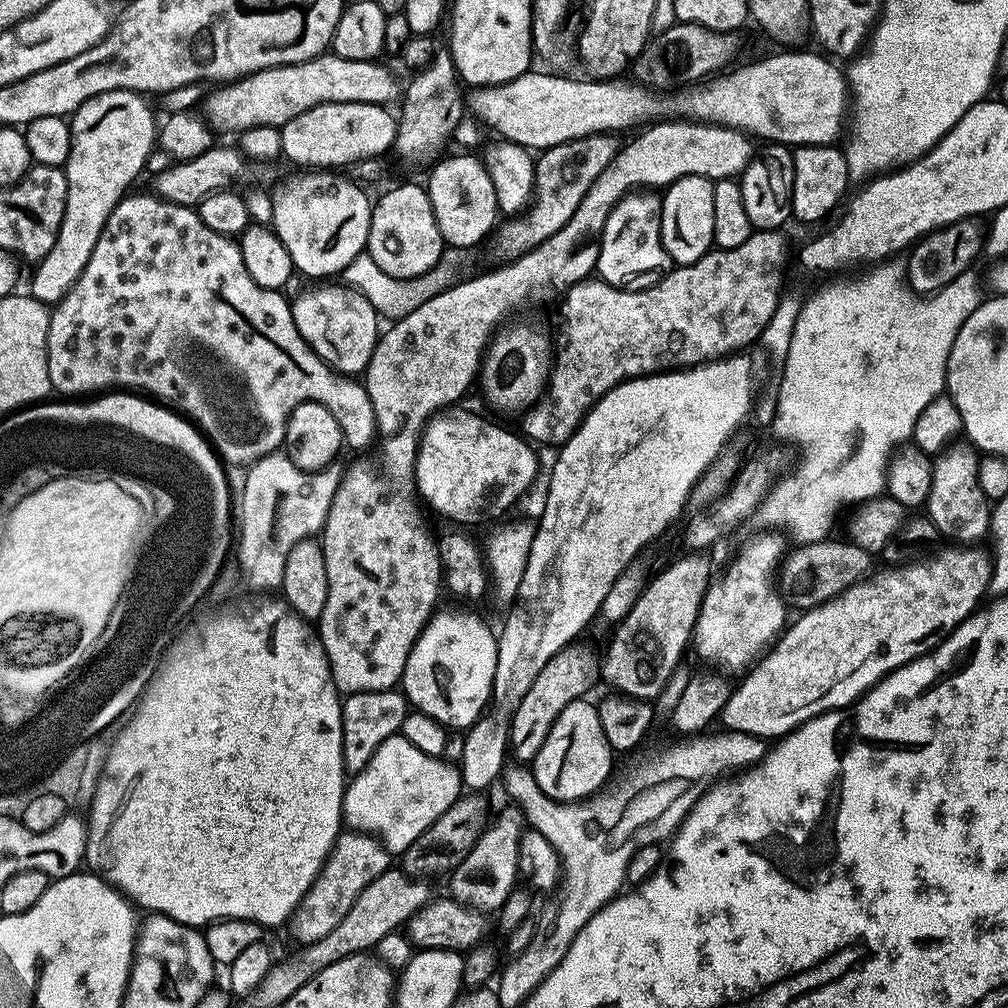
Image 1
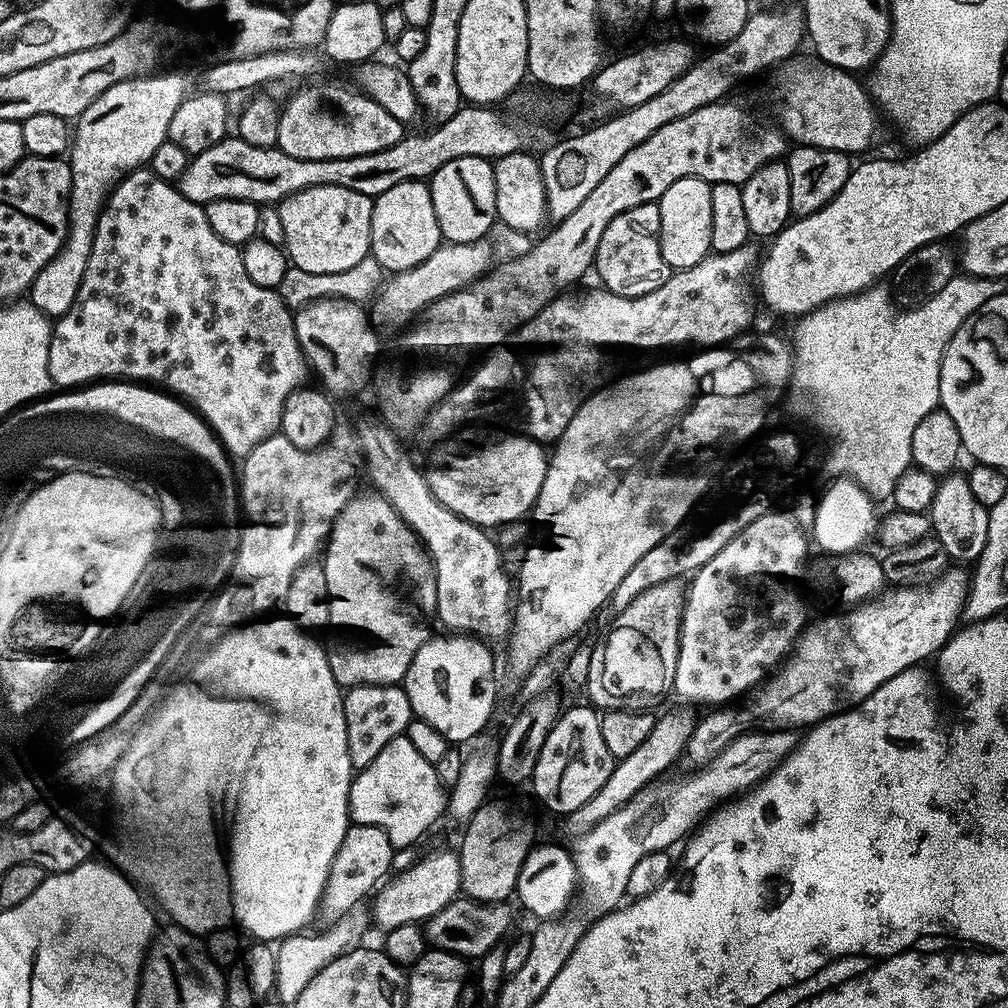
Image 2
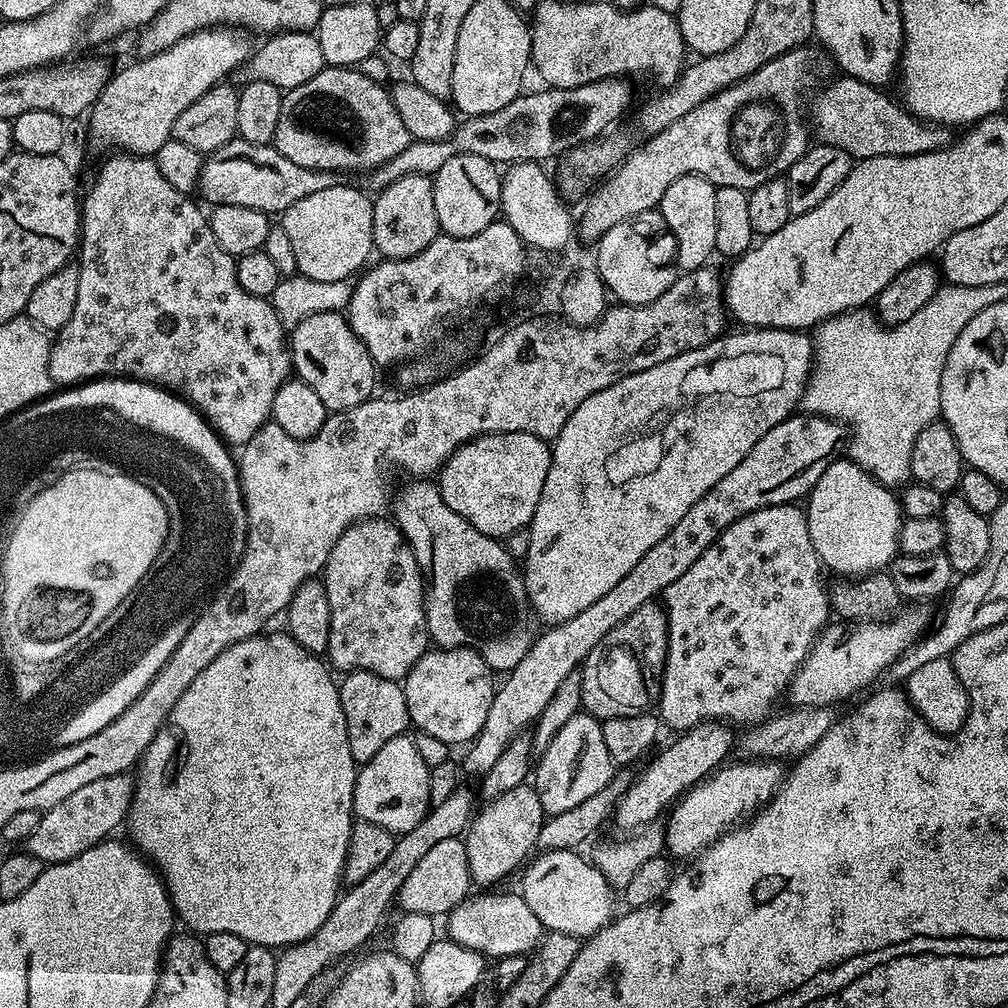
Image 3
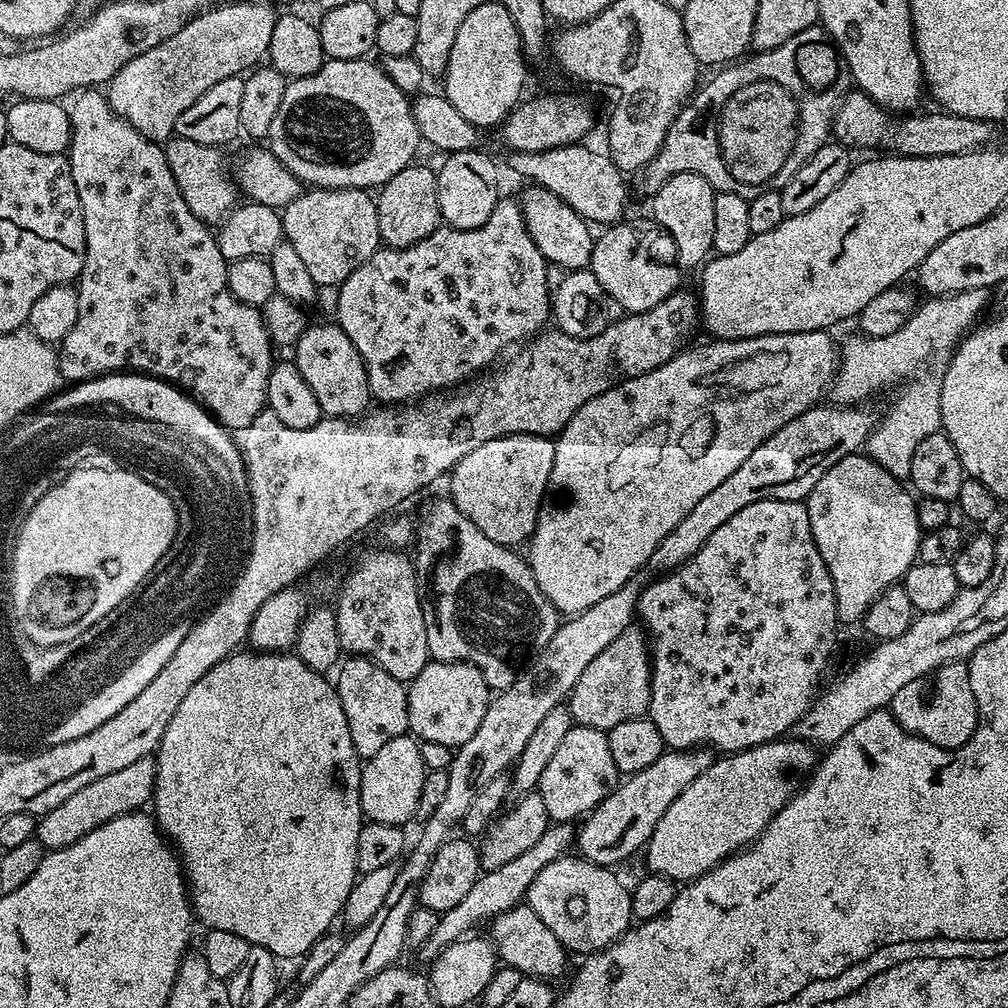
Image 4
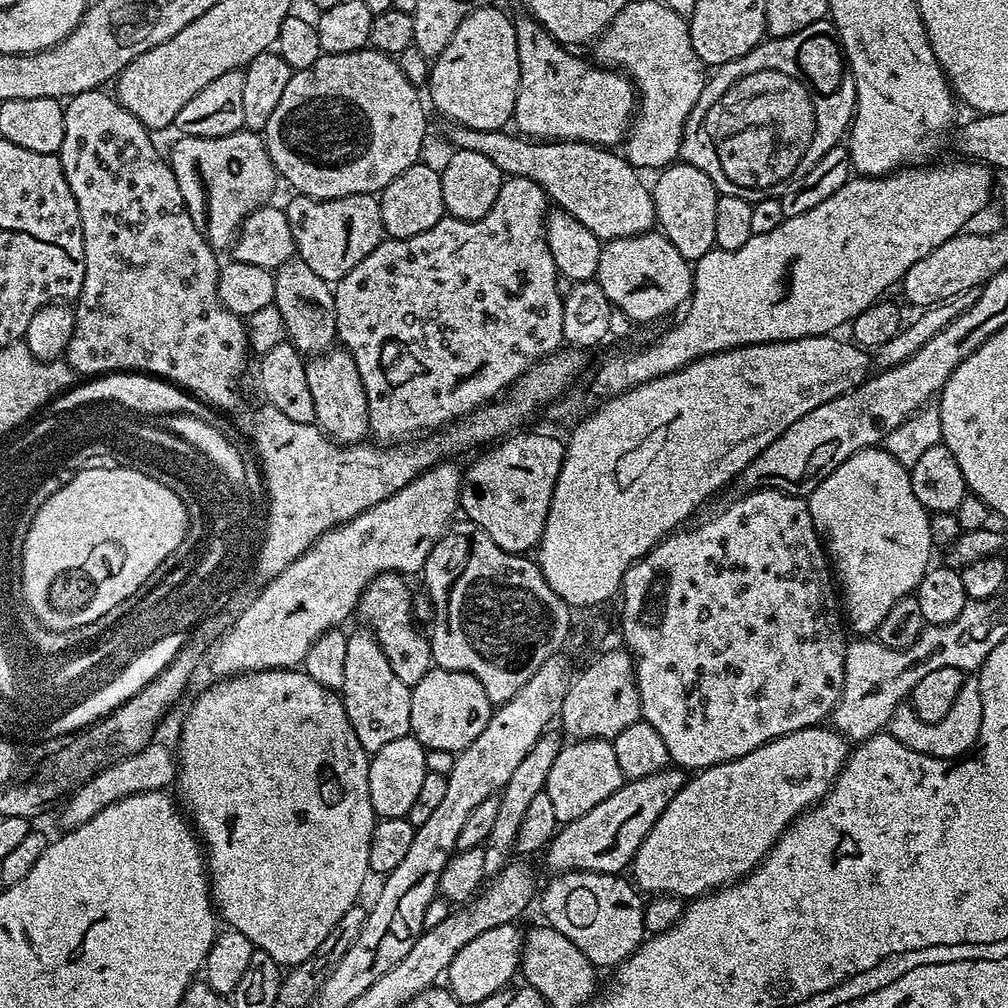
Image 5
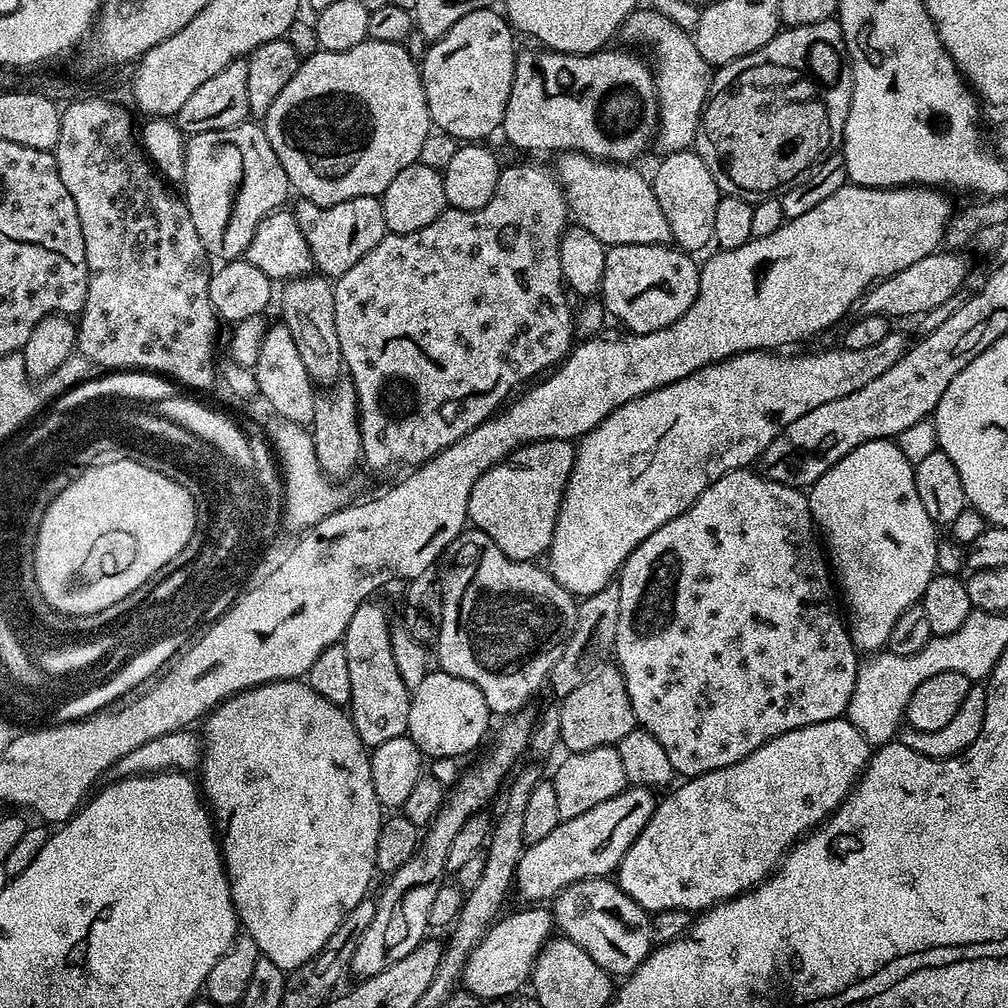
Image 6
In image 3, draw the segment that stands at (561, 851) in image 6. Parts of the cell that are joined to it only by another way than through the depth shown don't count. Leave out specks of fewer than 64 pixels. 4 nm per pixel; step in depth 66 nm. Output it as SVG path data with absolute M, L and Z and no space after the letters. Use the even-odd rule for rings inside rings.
M708 721L681 733L681 737L662 751L636 781L631 781L623 798L616 803L614 824L616 820L617 826L624 834L632 834L655 823L659 819L658 816L664 810L666 812L689 788L696 787L727 761L725 758L734 744L730 731L732 730L719 721Z

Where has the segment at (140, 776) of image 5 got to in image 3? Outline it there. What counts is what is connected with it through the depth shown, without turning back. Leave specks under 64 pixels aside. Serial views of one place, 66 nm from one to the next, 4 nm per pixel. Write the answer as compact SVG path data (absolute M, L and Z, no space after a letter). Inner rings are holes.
M123 772L98 778L87 786L74 790L74 794L62 798L58 806L41 815L38 830L34 830L34 834L30 834L26 842L27 852L43 860L45 865L61 864L70 858L78 858L78 854L86 849L109 839L115 833L112 831L127 821L128 814L132 811L133 791L133 777Z

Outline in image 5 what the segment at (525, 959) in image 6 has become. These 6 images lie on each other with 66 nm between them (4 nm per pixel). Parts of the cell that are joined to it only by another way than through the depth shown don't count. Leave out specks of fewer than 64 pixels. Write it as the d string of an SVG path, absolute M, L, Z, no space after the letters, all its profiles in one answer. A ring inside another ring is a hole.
M507 924L486 930L486 934L478 934L474 942L466 942L454 954L446 973L446 986L460 999L461 1005L475 1006L482 998L490 998L490 994L513 983L512 975L517 975L522 951L522 932L518 929L516 924Z

